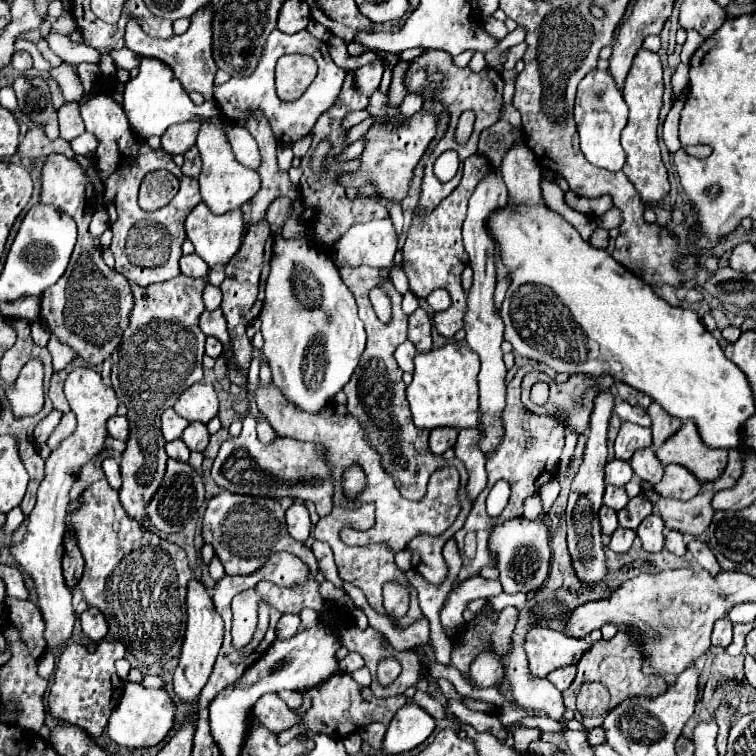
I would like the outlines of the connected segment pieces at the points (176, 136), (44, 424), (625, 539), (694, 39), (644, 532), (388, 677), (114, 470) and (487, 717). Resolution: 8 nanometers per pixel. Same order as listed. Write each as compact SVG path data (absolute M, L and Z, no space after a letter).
M186 122L170 126L162 136L162 150L168 154L184 154L190 146L196 144L200 122Z
M52 410L44 420L41 420L38 426L34 428L34 440L36 444L44 444L48 440L48 436L54 432L54 428L60 424L60 418L62 418L62 412L58 410Z
M620 526L620 528L612 534L612 540L610 540L608 548L614 550L614 552L628 552L630 546L632 546L632 542L634 542L634 538L636 538L636 532L634 532L634 530Z
M688 30L688 38L682 46L682 62L684 64L690 64L690 58L694 56L694 52L700 48L700 44L704 42L704 38L700 36L698 30Z
M654 512L650 516L646 516L640 526L636 528L644 550L648 552L660 552L664 546L664 522L662 518Z
M386 658L386 660L380 660L376 678L378 678L378 682L380 682L382 686L388 686L388 684L392 684L392 682L398 678L398 672L402 672L400 662L394 660L394 658Z
M108 458L108 460L104 460L104 462L102 462L102 468L104 468L104 474L106 474L108 484L110 484L112 488L120 490L122 480L120 480L120 466L118 466L118 462L116 462L116 460L112 460L112 458Z
M448 700L447 706L462 722L474 726L476 732L490 732L492 736L498 736L498 740L506 738L506 728L492 714L482 714L482 712L468 710L464 704L454 702L454 700Z

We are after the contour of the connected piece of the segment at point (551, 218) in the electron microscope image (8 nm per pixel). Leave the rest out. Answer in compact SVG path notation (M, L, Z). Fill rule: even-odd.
M524 142L510 148L499 168L508 189L508 206L490 214L486 226L500 248L500 260L510 276L510 288L502 302L500 316L506 328L504 340L514 346L514 352L544 362L556 372L586 376L608 374L652 396L670 416L682 422L694 420L706 446L736 448L740 444L742 424L754 414L754 398L746 376L724 356L702 318L694 310L670 306L654 294L646 282L614 262L604 248L594 248L590 242L582 240L572 224L550 210L540 188L542 168Z

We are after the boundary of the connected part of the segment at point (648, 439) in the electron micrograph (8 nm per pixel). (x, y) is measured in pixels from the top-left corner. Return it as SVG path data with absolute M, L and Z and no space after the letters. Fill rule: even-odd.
M622 422L622 428L618 432L618 438L614 442L616 458L628 460L636 450L652 446L652 434L650 428L642 428L630 422Z

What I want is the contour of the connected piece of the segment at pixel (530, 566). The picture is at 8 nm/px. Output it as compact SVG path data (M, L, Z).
M514 518L504 524L498 524L490 536L490 548L498 554L498 570L500 582L508 594L514 592L532 592L536 590L546 574L548 574L548 560L550 560L550 546L548 546L548 530L542 520L526 520Z

